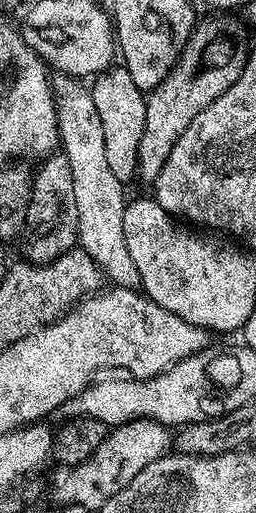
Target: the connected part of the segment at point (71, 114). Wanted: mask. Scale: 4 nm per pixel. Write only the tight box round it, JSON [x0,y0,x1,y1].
[51,73,141,288]

